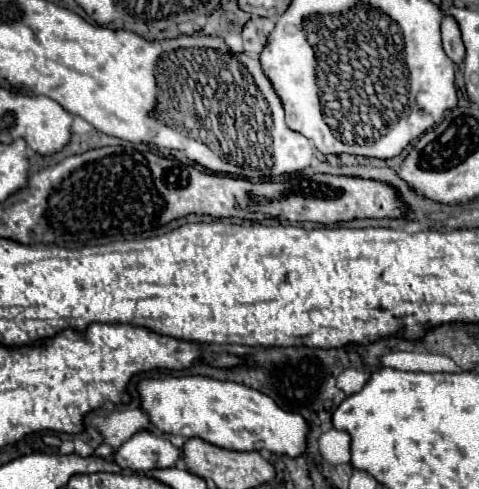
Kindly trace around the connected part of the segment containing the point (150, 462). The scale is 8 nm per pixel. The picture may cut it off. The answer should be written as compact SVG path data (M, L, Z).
M141 431L115 451L113 461L127 473L147 473L151 469L173 467L179 457L181 451L165 437L159 437L151 431Z

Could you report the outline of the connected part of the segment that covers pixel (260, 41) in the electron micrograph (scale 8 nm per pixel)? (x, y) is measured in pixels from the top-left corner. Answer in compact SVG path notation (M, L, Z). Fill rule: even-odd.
M251 17L247 21L247 25L243 27L243 43L245 43L245 51L259 55L261 49L267 43L269 33L273 31L275 23L273 19L263 19L263 17Z

